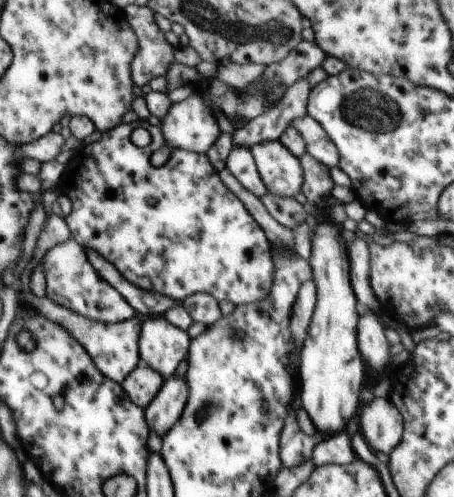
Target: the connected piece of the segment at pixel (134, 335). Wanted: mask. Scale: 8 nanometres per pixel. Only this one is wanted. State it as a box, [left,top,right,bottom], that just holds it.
[19,259,143,384]

